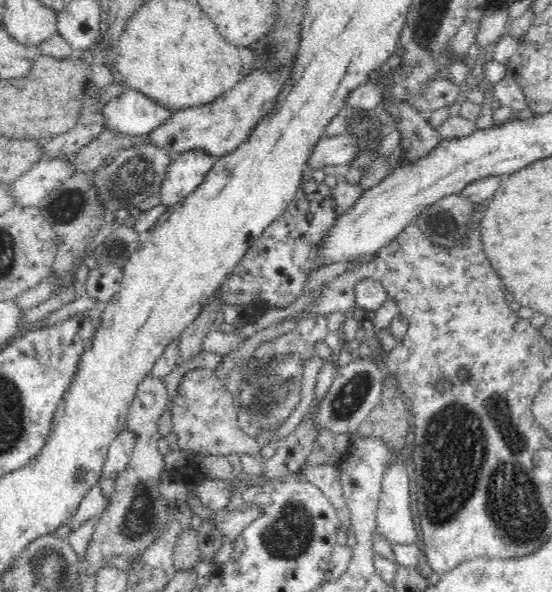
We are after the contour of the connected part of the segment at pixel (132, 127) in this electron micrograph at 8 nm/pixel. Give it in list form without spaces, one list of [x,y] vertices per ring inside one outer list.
[[[128,87],[104,106],[105,127],[129,137],[143,137],[163,125],[175,111]]]

